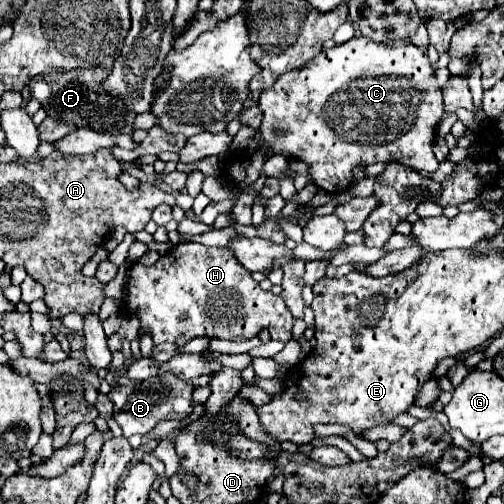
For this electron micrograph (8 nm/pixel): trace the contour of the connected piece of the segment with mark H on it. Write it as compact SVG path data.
M193 242L177 244L153 266L133 264L127 286L127 312L137 314L141 326L151 328L155 344L171 342L181 348L189 340L203 336L243 342L261 330L267 330L271 340L291 340L293 316L281 296L261 290L251 272L227 248L209 248Z

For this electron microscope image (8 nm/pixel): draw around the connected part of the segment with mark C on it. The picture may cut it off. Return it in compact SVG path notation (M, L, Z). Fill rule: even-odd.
M361 36L337 44L331 50L323 50L305 68L279 76L271 88L263 90L259 108L263 110L263 122L259 128L263 134L261 148L271 146L275 154L289 154L291 158L303 160L309 166L309 180L329 194L335 190L337 194L349 190L353 180L351 170L357 164L397 160L399 164L427 172L435 172L439 166L431 146L437 134L437 124L443 116L443 96L427 48L413 46L409 40L377 44ZM273 128L281 128L281 134Z

